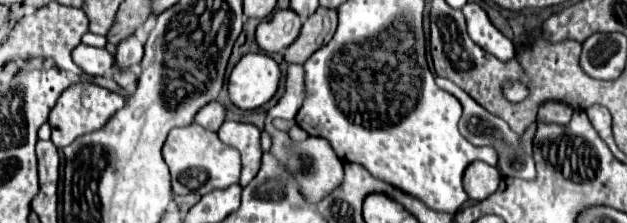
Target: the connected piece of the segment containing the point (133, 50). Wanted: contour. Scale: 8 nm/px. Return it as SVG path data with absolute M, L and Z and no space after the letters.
M130 36L130 40L124 40L122 44L118 44L116 64L120 70L126 70L132 66L132 62L141 62L143 55L143 45L136 40L136 36Z

